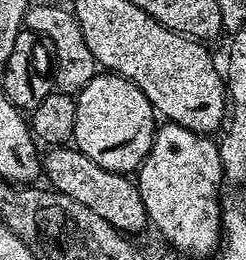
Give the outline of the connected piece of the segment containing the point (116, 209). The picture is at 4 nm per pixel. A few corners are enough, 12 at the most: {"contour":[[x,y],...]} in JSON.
{"contour":[[48,147],[53,188],[116,231],[149,226],[139,186],[77,151]]}

